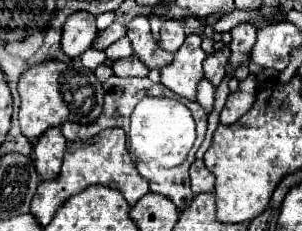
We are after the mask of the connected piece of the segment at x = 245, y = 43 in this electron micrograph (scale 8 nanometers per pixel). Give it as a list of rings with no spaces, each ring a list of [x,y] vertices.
[[[240,23],[232,31],[232,43],[230,43],[230,65],[238,69],[240,65],[250,63],[250,53],[256,43],[256,29],[250,23]]]

